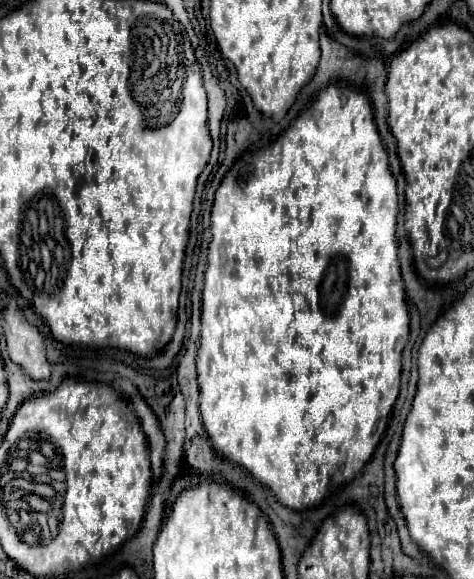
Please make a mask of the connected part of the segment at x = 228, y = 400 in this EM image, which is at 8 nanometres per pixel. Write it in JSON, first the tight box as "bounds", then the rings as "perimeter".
{"bounds":[196,85,410,511],"perimeter":[[[328,85],[310,105],[304,117],[298,117],[272,145],[258,153],[242,155],[224,175],[212,207],[212,243],[208,249],[208,269],[202,291],[202,333],[196,355],[200,415],[218,451],[224,459],[244,467],[254,481],[268,487],[280,505],[304,511],[320,505],[328,487],[335,489],[352,481],[370,461],[376,445],[392,415],[392,405],[400,393],[402,349],[410,333],[410,315],[404,297],[404,283],[396,245],[398,195],[396,179],[388,167],[388,153],[382,145],[372,119],[368,97],[360,89]]]}

